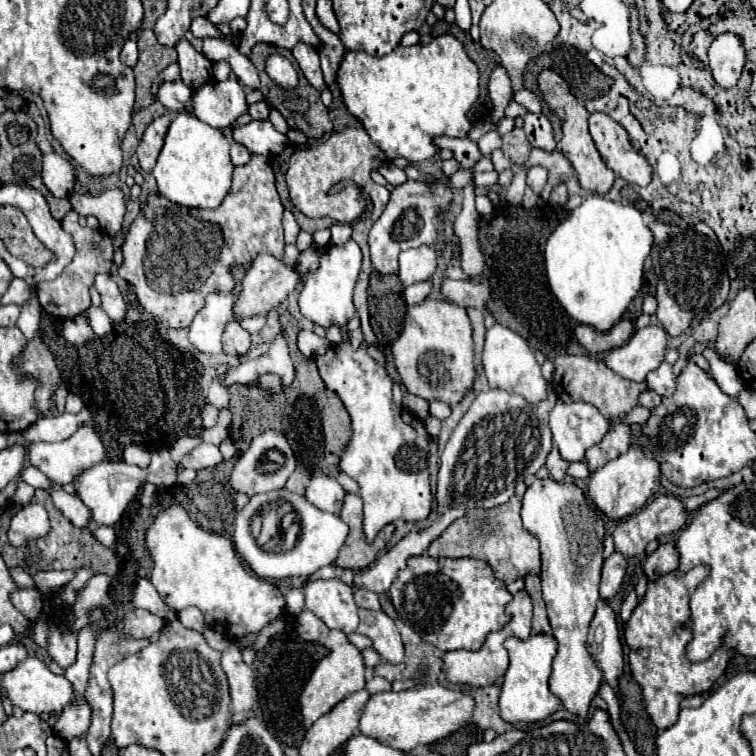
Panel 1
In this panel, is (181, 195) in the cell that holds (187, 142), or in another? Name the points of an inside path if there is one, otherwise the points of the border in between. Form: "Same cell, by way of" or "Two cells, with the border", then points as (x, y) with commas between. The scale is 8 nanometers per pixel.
Same cell, by way of (192, 169)

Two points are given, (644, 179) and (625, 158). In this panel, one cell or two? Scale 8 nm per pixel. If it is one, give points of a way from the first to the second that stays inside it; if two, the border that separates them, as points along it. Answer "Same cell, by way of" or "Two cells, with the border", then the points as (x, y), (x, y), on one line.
Same cell, by way of (634, 170)

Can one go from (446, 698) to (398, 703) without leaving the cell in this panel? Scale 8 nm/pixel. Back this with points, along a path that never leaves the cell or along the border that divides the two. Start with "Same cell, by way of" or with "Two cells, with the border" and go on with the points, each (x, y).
Same cell, by way of (418, 697)

